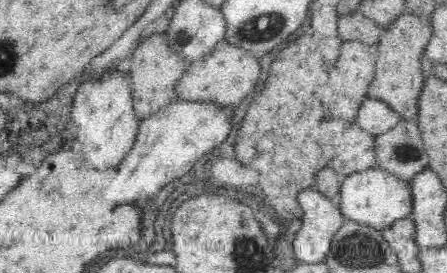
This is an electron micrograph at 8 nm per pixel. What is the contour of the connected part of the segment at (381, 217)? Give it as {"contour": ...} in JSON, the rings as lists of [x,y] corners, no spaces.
{"contour":[[[375,167],[344,177],[335,202],[344,219],[381,230],[387,228],[393,221],[410,217],[412,210],[411,191],[408,182],[400,180],[382,168]]]}

